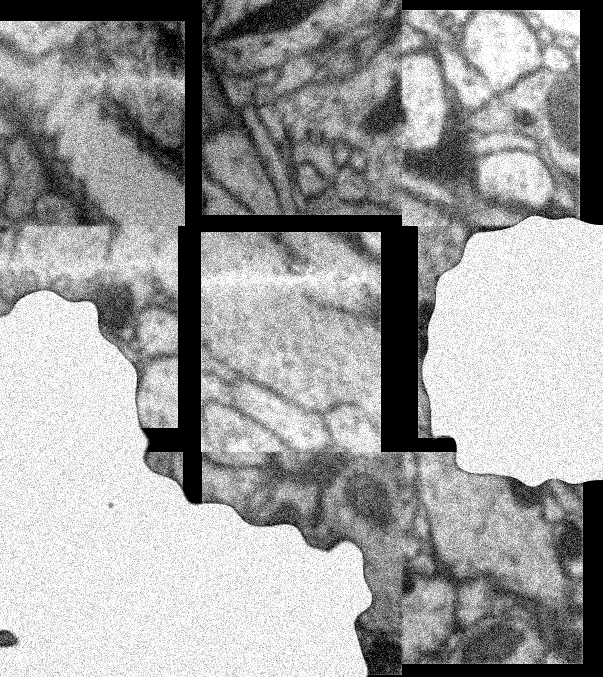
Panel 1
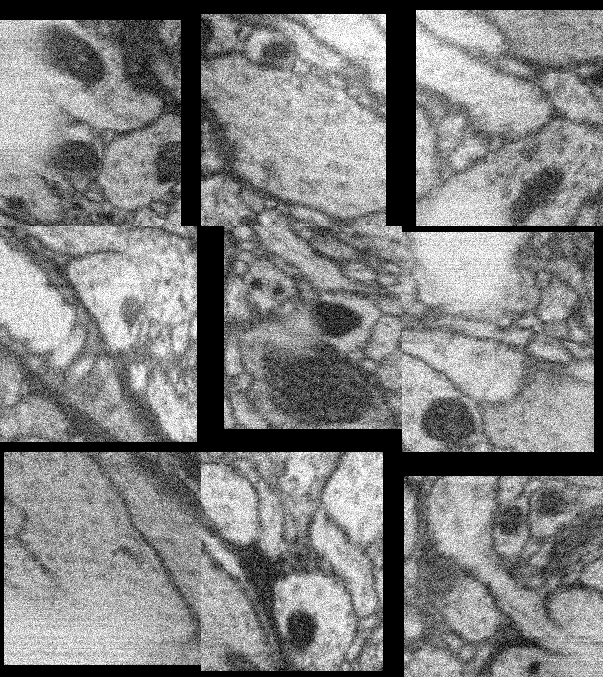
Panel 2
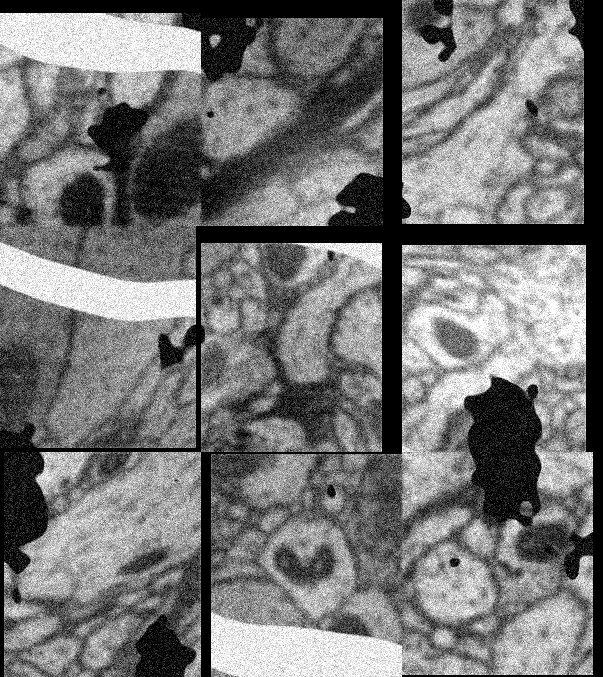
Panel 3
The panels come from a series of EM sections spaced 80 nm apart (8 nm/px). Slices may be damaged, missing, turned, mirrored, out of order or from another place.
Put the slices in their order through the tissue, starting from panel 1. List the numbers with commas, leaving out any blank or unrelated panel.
1, 2, 3

